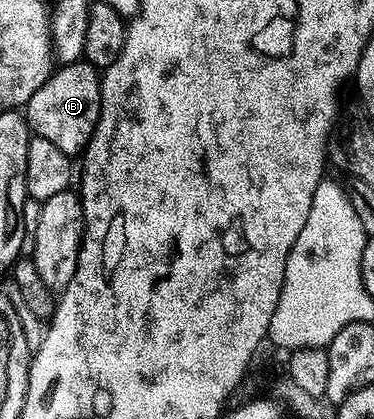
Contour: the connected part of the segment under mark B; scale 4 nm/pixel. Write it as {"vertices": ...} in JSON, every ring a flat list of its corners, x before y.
{"vertices":[[79,59,55,68,50,78,28,99,24,106,24,116,30,124,33,136,48,139,55,147,60,147,64,155,77,158,92,139,96,123,102,114,102,83,99,70]]}

